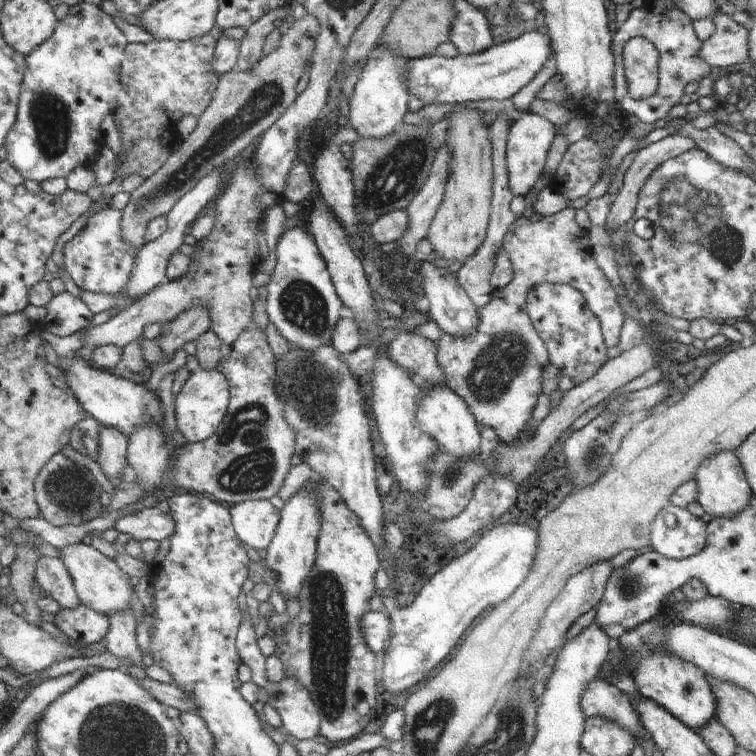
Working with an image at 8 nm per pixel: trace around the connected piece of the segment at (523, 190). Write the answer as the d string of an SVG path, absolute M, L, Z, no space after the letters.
M527 113L518 121L512 122L511 129L507 136L507 145L505 148L505 163L507 175L509 178L509 187L512 194L526 197L538 178L543 174L546 156L554 136L556 136L555 126L545 119L534 113Z

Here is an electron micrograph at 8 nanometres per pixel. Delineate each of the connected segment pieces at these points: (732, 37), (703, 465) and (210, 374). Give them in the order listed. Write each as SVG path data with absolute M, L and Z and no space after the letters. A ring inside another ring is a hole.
M719 10L711 18L715 24L712 36L703 42L699 55L711 66L730 68L750 62L749 28L736 23L730 15Z
M734 451L717 452L701 460L699 467L696 468L694 480L697 484L696 501L705 512L714 517L731 517L742 512L753 495L742 463L738 460Z
M200 368L192 372L175 398L177 429L188 443L199 443L209 439L223 423L229 405L229 384L218 368L210 370Z

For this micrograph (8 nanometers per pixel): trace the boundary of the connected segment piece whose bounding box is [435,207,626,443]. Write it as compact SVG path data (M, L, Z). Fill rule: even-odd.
M568 207L555 215L542 217L535 223L524 216L519 218L504 235L502 246L508 253L513 266L512 282L504 288L493 289L492 300L483 307L476 307L479 325L475 333L465 337L455 337L443 332L435 342L436 360L441 366L445 385L465 400L478 426L491 426L496 430L500 440L506 443L513 441L517 434L528 428L531 423L532 410L536 406L537 396L542 392L542 373L545 371L545 365L551 363L548 349L527 313L528 291L542 283L556 283L575 288L584 295L588 308L598 318L606 346L612 348L619 344L626 315L622 313L616 301L617 294L610 281L594 260L589 244L589 234L586 229L582 229L576 223L575 214L576 209Z

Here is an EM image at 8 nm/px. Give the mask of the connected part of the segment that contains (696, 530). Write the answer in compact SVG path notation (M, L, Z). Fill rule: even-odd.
M670 504L652 521L650 545L666 558L687 559L706 546L706 525L686 508Z

